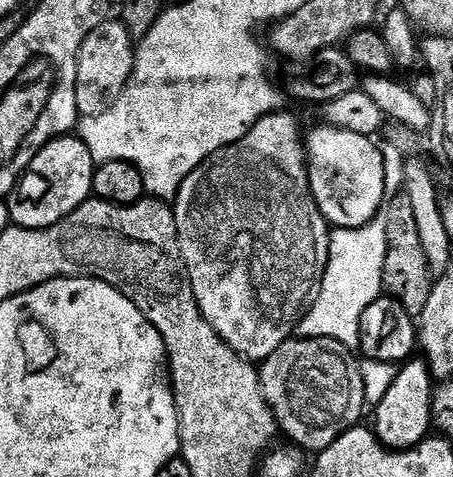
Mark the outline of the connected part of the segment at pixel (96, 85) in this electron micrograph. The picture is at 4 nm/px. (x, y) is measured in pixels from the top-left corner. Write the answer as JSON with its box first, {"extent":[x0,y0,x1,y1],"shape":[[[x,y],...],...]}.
{"extent":[76,17,136,117],"shape":[[[108,17],[88,37],[84,37],[84,45],[80,45],[80,53],[76,57],[76,109],[81,117],[100,117],[100,113],[108,113],[116,101],[120,101],[120,93],[128,85],[134,72],[134,53],[136,41],[128,33],[121,18]]]}

